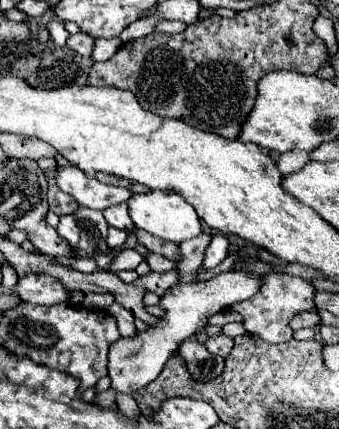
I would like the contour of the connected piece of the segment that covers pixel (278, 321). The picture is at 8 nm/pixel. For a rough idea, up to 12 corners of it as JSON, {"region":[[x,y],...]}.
{"region":[[288,274],[262,278],[232,304],[246,332],[290,340],[298,312],[314,308],[314,286]]}

